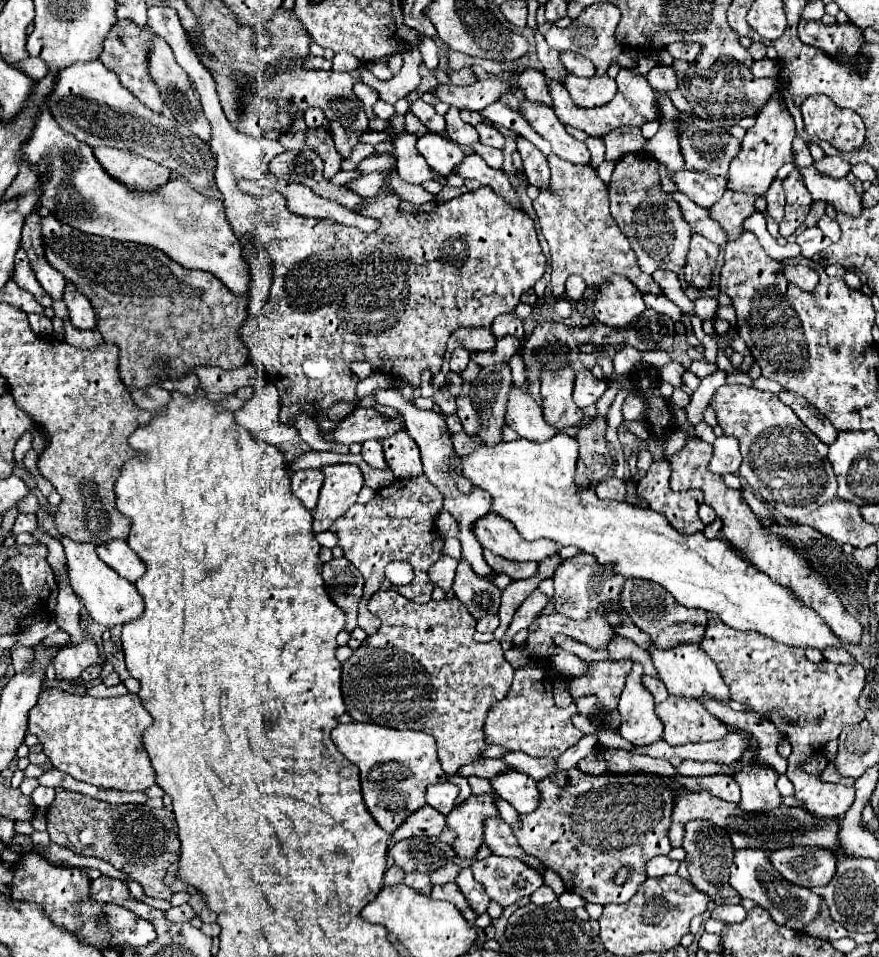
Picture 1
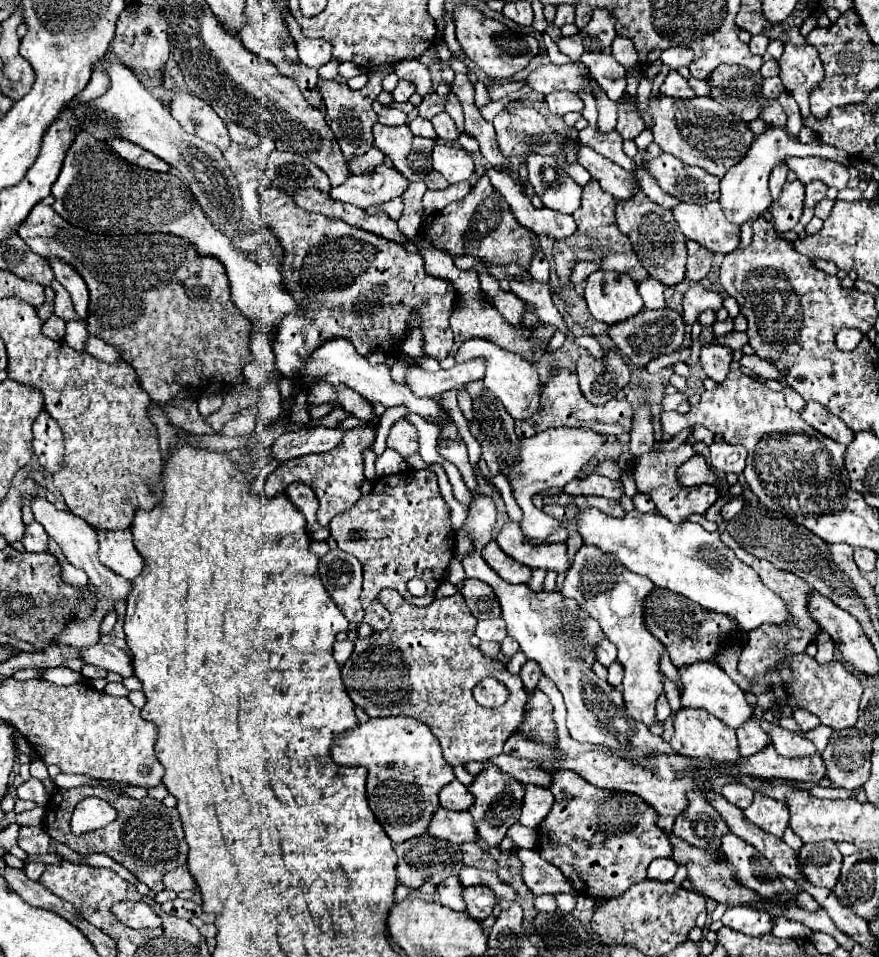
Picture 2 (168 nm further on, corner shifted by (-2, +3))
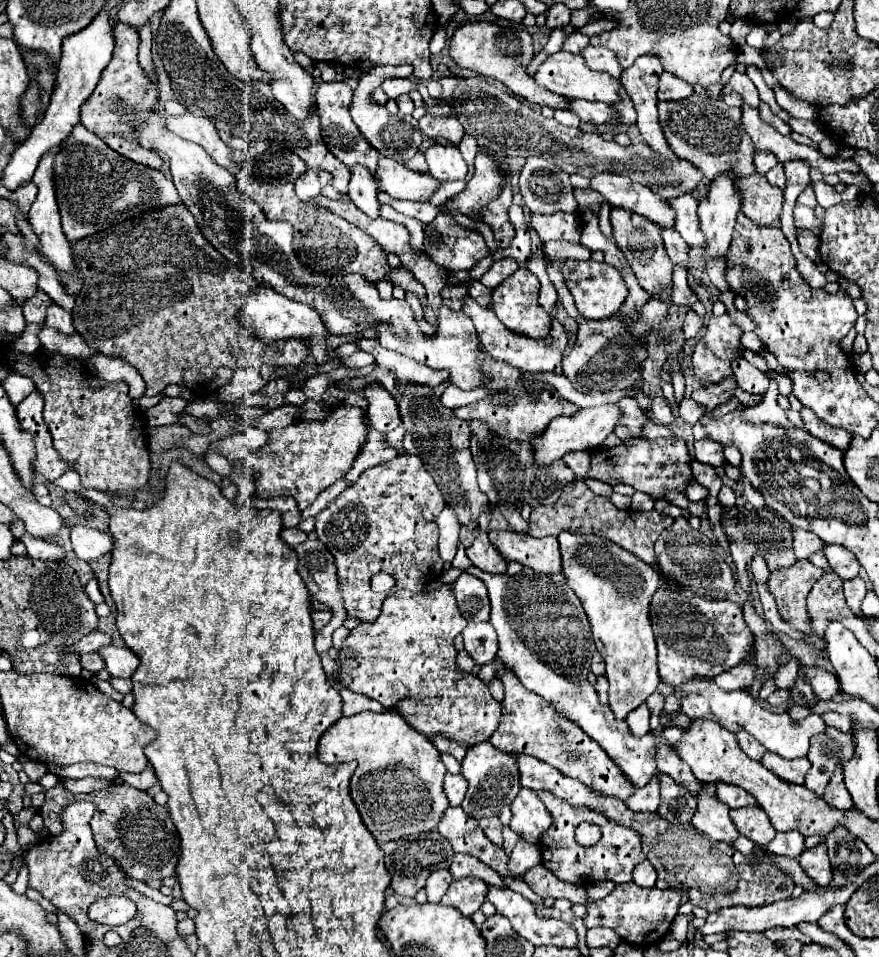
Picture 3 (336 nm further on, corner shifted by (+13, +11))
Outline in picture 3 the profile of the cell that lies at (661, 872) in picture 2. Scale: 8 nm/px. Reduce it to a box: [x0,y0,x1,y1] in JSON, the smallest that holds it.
[634,861,656,887]

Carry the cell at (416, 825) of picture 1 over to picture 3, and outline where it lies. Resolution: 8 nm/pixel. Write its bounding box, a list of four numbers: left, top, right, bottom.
[438,807,522,881]

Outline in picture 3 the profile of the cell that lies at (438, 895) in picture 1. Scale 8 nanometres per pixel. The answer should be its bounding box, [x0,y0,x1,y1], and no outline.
[426,869,452,903]

